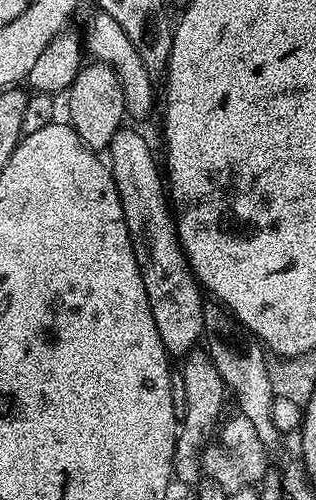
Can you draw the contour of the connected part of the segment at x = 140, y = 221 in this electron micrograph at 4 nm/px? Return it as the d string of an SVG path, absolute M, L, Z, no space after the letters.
M128 127L117 130L109 142L107 162L119 193L132 252L143 277L160 340L172 358L184 358L204 334L202 305L205 301L202 288L188 267L188 259L178 240L176 216L168 198L162 170L160 173L148 141Z

